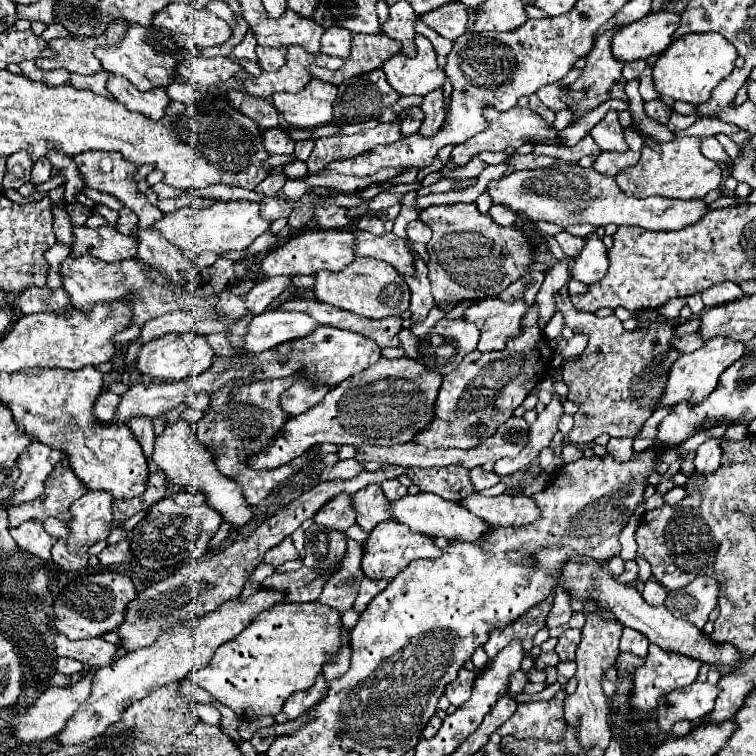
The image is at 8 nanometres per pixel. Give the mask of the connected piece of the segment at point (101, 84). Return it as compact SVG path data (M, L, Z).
M100 72L100 74L94 74L94 76L80 76L80 74L70 74L70 84L76 86L76 88L88 88L100 96L110 96L110 92L106 90L106 80L108 80L108 72Z

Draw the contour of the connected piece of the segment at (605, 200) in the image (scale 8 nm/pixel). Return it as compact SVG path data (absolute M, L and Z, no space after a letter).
M556 160L554 166L542 168L542 170L522 170L522 172L512 172L510 176L504 176L500 180L490 182L488 194L494 204L504 204L516 214L524 214L530 220L538 222L554 222L562 228L568 224L592 224L592 226L606 226L606 224L616 224L616 226L640 226L646 230L682 230L684 226L690 226L698 222L708 210L706 204L698 198L694 200L674 200L674 198L660 198L660 196L650 196L650 198L632 198L626 196L618 186L616 180L604 174L598 174L594 168L582 168L576 162L562 162Z

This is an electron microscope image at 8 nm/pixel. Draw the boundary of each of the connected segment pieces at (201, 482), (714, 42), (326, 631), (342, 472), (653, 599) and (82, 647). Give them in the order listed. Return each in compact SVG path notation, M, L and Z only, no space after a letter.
M184 420L174 422L172 426L168 426L164 430L164 434L160 438L156 438L152 460L164 472L164 476L168 480L172 480L174 484L180 484L180 486L192 488L192 492L204 494L208 506L216 508L224 522L240 528L240 526L248 524L250 520L254 520L256 514L254 514L252 506L246 502L246 498L240 490L240 484L232 482L230 478L224 478L224 474L220 474L216 470L216 464L212 462L212 454L208 454L208 450L204 450L204 446L200 446L200 442L198 442L198 438L194 438L188 422L184 422Z
M718 32L684 34L682 38L676 38L652 66L654 88L662 96L692 102L698 106L706 102L710 98L710 92L734 70L736 58L738 58L736 48Z
M318 602L276 604L260 612L252 620L252 624L246 630L242 630L236 638L222 644L214 652L208 666L188 674L188 680L196 684L198 688L206 690L216 702L234 710L240 718L276 716L282 712L282 706L290 694L298 690L306 690L316 682L316 676L322 672L322 666L328 662L328 654L334 654L340 646L340 630L342 630L340 612L330 606L324 606Z
M340 460L338 464L334 464L332 468L324 468L320 474L320 480L332 480L332 478L354 478L356 474L362 472L362 462L358 460Z
M648 580L648 582L644 584L642 598L644 598L648 604L652 604L652 606L660 606L660 604L664 604L664 600L666 600L666 590L664 590L664 586L660 586L658 582Z
M56 634L54 650L58 656L80 660L86 668L100 668L108 666L114 660L116 646L104 642L102 638L88 638L88 640L70 640L64 634Z

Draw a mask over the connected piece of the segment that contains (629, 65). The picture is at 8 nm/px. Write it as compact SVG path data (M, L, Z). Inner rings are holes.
M636 60L636 62L626 62L622 68L622 74L626 80L636 80L640 76L640 72L646 68L644 60Z

